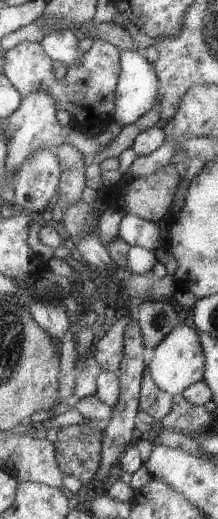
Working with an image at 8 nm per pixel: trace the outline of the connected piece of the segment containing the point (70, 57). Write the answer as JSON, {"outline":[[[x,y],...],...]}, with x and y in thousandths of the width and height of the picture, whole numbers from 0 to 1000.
{"outline":[[[289,54],[266,62],[216,66],[188,79],[197,94],[243,118],[303,121],[321,131],[330,125],[372,123],[385,102],[362,98],[353,79],[367,67],[317,54]]]}

